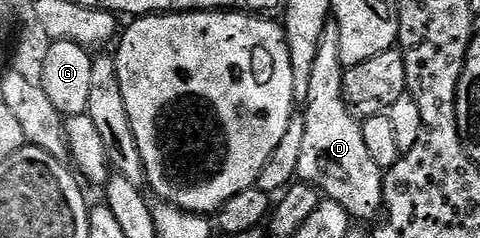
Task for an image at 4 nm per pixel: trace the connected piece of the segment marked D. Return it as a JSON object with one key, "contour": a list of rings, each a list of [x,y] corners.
{"contour":[[[330,20],[320,36],[316,60],[312,63],[312,76],[309,77],[308,100],[304,107],[304,144],[300,147],[298,178],[313,186],[319,195],[340,204],[340,208],[347,210],[351,219],[377,219],[384,210],[384,172],[376,160],[372,160],[372,155],[364,145],[361,121],[354,118],[344,104],[345,75],[346,70],[340,60],[340,32],[337,24]]]}

